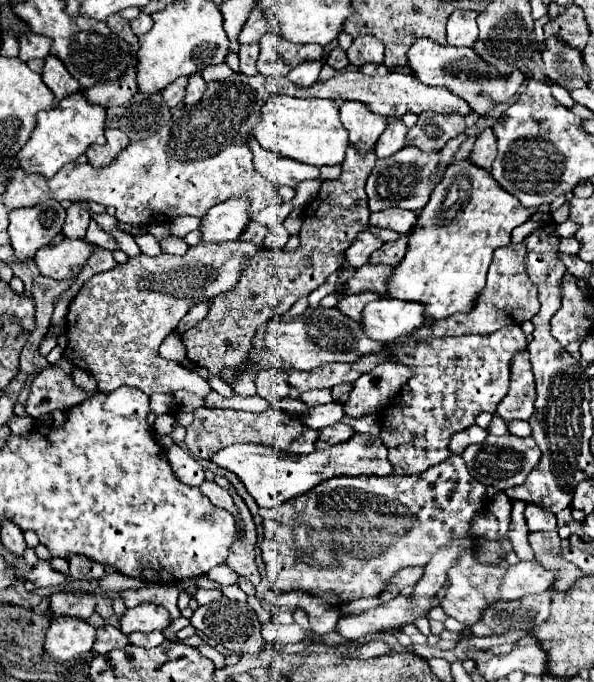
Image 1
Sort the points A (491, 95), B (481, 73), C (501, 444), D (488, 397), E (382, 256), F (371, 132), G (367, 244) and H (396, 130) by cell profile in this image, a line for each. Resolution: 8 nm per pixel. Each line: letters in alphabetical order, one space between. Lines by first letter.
A B
C
D
E
F
G
H

